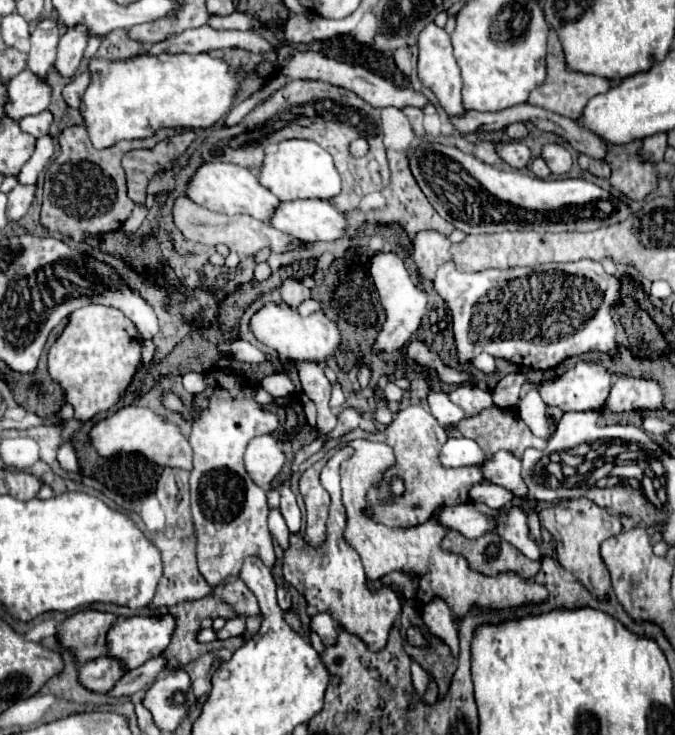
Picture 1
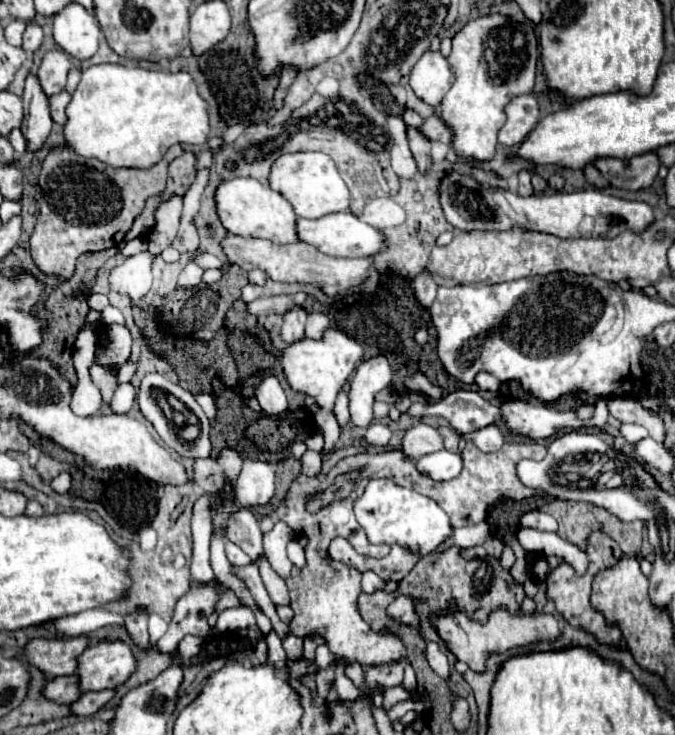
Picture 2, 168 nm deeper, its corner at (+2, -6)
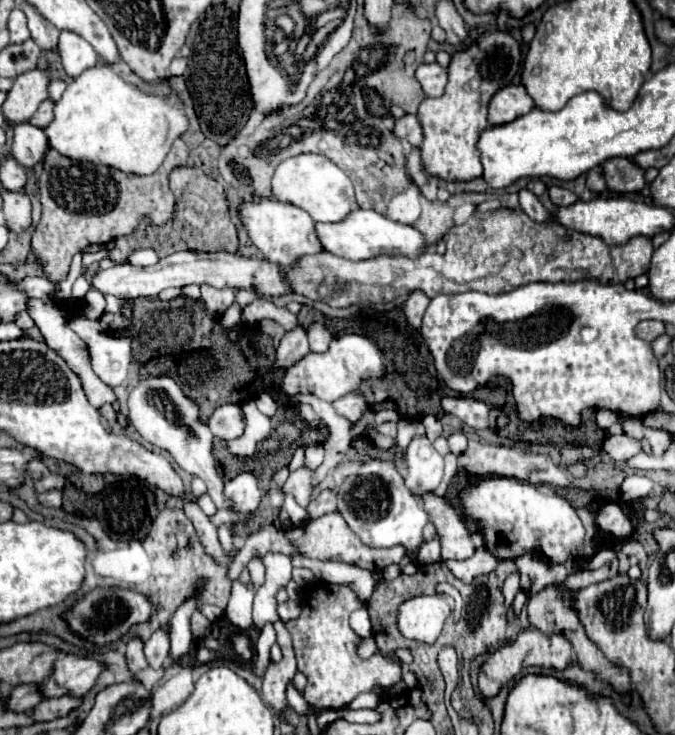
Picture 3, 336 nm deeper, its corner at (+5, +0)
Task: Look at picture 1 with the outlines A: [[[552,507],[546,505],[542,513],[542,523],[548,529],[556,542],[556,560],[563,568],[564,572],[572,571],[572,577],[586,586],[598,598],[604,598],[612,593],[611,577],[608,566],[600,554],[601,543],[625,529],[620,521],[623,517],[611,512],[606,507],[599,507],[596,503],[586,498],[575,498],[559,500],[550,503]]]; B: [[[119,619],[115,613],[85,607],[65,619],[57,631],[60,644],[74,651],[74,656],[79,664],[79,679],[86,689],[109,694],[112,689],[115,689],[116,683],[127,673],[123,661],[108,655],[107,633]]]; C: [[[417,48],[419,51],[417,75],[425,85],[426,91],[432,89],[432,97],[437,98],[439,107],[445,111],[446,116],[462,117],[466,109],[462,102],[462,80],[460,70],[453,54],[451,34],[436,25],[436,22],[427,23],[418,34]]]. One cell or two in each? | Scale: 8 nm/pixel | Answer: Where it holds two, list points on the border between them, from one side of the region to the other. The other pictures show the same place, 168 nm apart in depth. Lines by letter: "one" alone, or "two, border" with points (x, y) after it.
A: one
B: two, border (107, 655), (91, 658), (79, 666)
C: one

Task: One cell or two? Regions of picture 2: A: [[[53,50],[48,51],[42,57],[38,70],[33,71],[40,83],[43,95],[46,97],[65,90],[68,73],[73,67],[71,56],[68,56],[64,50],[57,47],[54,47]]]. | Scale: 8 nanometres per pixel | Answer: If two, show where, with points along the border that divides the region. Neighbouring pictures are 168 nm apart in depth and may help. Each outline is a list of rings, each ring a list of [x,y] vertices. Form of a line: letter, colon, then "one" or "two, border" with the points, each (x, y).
A: one

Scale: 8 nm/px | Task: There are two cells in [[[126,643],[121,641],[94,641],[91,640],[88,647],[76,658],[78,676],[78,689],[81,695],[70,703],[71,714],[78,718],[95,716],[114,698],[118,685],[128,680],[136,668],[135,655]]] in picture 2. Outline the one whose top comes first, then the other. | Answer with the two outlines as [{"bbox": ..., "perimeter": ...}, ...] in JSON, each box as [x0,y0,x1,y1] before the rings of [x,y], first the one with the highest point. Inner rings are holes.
[{"bbox":[76,640,136,691],"perimeter":[[[91,640],[76,658],[79,691],[116,690],[128,680],[136,668],[135,655],[130,648],[122,640]]]},{"bbox":[70,690,115,718],"perimeter":[[[115,690],[90,691],[81,693],[78,699],[70,703],[71,714],[78,718],[95,716],[114,698]]]}]

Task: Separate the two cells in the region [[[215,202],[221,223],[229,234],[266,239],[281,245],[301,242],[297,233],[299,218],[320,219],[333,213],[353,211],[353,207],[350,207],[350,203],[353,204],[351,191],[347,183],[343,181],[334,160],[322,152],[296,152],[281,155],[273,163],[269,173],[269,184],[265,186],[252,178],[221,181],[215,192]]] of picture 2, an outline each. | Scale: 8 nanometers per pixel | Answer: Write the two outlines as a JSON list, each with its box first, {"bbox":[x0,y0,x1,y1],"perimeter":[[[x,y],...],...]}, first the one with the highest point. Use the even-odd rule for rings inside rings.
[{"bbox":[269,152,351,219],"perimeter":[[[296,152],[281,155],[269,173],[270,189],[290,202],[298,218],[320,219],[338,212],[351,212],[351,191],[329,155],[322,152]]]},{"bbox":[215,178,298,245],"perimeter":[[[236,178],[221,181],[215,192],[217,213],[229,234],[246,238],[266,239],[281,245],[298,243],[298,215],[282,195],[252,178]]]}]

